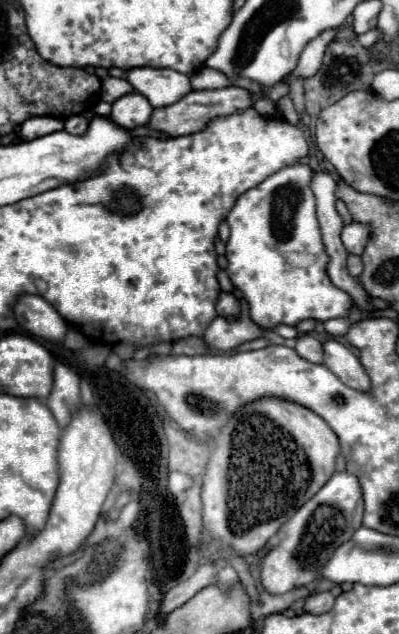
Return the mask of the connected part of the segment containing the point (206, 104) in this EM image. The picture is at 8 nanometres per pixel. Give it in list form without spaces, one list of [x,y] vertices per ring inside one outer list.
[[[229,86],[229,88],[221,88],[221,90],[201,90],[201,92],[193,90],[185,98],[181,98],[179,102],[153,110],[153,116],[149,120],[149,128],[157,130],[157,132],[167,132],[171,136],[187,136],[187,134],[195,134],[195,132],[205,130],[207,124],[213,122],[215,118],[239,114],[251,106],[253,106],[253,98],[251,98],[251,92],[245,88]]]

